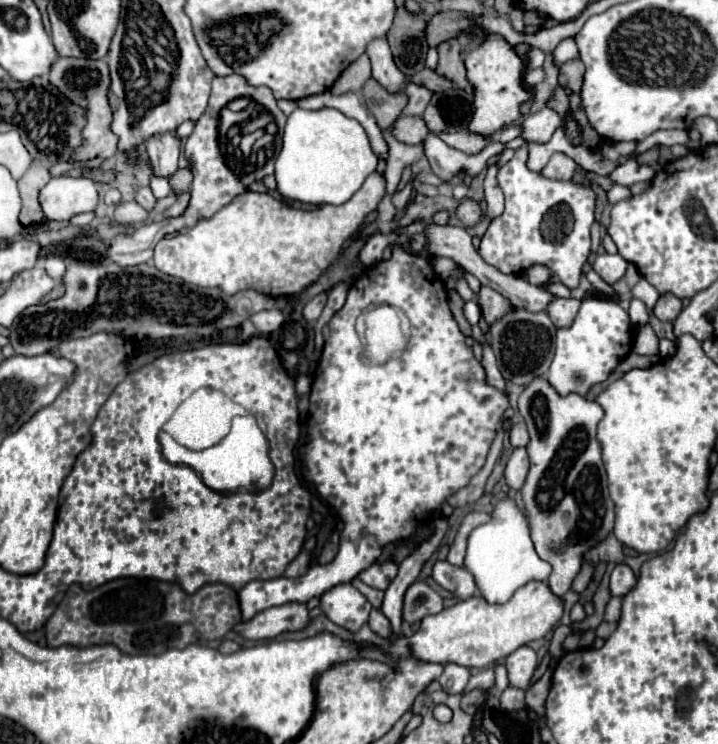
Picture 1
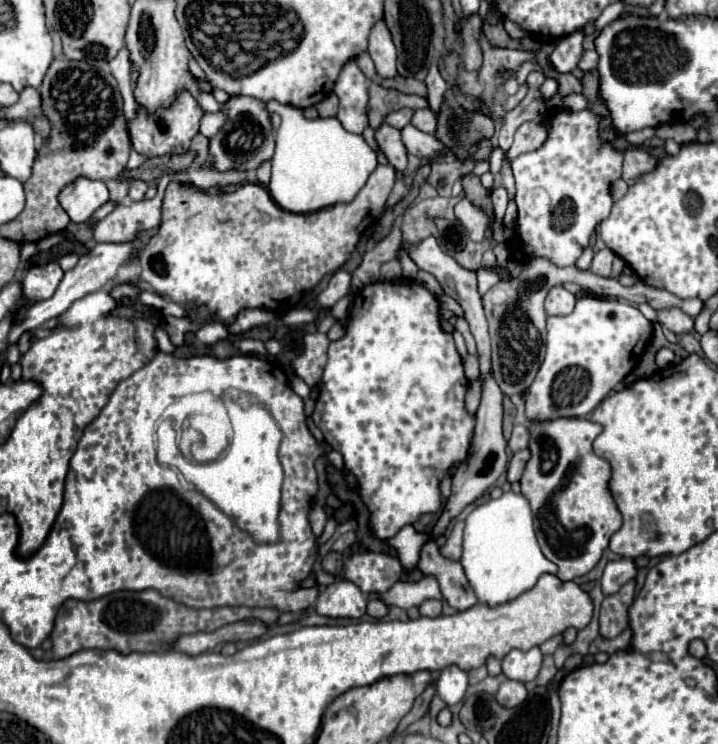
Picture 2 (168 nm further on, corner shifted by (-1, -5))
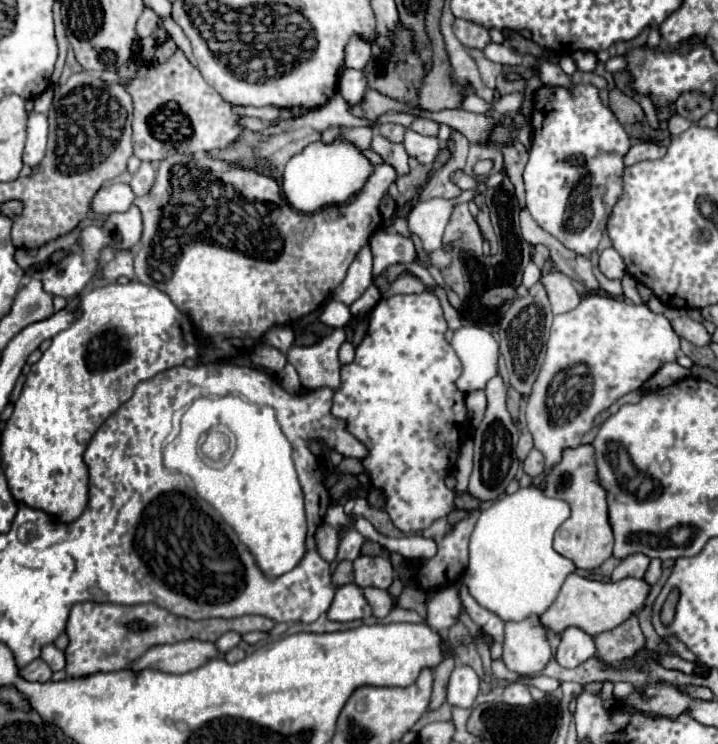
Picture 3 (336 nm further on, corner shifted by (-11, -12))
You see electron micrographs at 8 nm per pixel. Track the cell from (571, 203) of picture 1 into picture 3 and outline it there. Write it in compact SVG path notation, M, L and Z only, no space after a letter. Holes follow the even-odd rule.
M543 84L533 96L533 144L529 148L529 162L523 172L527 210L533 220L569 250L581 256L589 256L603 236L611 208L623 190L623 156L627 154L631 140L619 120L613 116L609 106L603 104L599 88L591 84L571 84L571 86L549 86Z

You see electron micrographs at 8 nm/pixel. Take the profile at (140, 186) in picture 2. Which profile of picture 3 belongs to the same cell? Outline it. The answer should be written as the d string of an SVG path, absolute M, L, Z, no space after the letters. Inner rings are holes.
M141 162L139 170L133 174L133 180L131 180L131 188L137 196L141 194L147 194L149 188L153 186L153 180L155 180L155 170L153 170L153 164L151 162Z

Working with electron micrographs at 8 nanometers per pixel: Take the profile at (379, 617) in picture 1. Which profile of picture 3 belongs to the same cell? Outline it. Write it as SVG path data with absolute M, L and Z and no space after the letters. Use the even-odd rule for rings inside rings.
M369 586L369 588L363 588L363 596L369 602L375 618L385 618L391 612L391 608L393 608L393 598L389 596L387 590Z

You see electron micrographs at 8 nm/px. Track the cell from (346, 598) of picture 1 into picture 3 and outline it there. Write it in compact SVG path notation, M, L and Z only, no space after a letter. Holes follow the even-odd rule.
M357 584L339 586L335 598L327 610L327 618L335 622L363 620L371 616L371 608L363 596L363 590Z

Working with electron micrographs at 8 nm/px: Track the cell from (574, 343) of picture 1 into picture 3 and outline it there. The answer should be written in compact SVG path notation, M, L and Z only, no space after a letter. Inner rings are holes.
M589 294L583 296L579 306L571 312L553 318L551 334L547 340L547 352L539 376L527 400L527 428L533 436L535 448L545 456L545 468L551 470L563 458L567 448L577 448L585 432L599 412L609 408L621 396L639 390L641 384L655 374L663 364L675 362L679 352L679 336L663 314L655 314L647 304L627 304L625 300Z

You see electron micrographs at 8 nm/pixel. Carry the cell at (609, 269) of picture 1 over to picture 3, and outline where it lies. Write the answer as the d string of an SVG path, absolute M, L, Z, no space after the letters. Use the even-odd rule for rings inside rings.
M605 248L599 254L599 270L607 276L607 278L623 278L625 276L625 264L623 258L619 256L619 252L615 248Z

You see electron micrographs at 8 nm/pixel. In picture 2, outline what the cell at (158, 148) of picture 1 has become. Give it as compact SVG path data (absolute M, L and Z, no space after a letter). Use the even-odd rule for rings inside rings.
M181 93L177 101L169 109L159 109L151 117L143 113L143 109L137 111L137 117L129 123L131 139L133 139L133 149L137 153L143 153L145 157L161 157L161 155L183 155L187 153L191 139L197 135L199 129L199 119L201 119L201 109L197 101L189 93Z

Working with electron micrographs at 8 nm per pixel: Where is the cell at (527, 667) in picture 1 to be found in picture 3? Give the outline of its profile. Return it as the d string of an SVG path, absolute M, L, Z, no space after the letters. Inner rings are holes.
M539 616L505 624L503 662L511 672L535 674L547 666L553 652L547 642L547 630Z

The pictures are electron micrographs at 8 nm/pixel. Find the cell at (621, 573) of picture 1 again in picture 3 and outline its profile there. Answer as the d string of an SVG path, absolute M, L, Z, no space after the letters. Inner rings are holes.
M631 554L631 556L627 556L619 562L619 566L611 574L611 580L623 580L623 576L643 578L649 562L651 562L651 558L645 556L645 554Z

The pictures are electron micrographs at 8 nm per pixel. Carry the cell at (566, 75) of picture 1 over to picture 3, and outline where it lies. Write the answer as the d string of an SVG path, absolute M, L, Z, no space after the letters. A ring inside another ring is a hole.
M617 88L611 90L611 94L609 94L609 106L611 106L611 110L615 112L615 118L621 124L635 124L635 122L645 120L645 114L643 114L639 102L635 102L629 96L625 96Z

